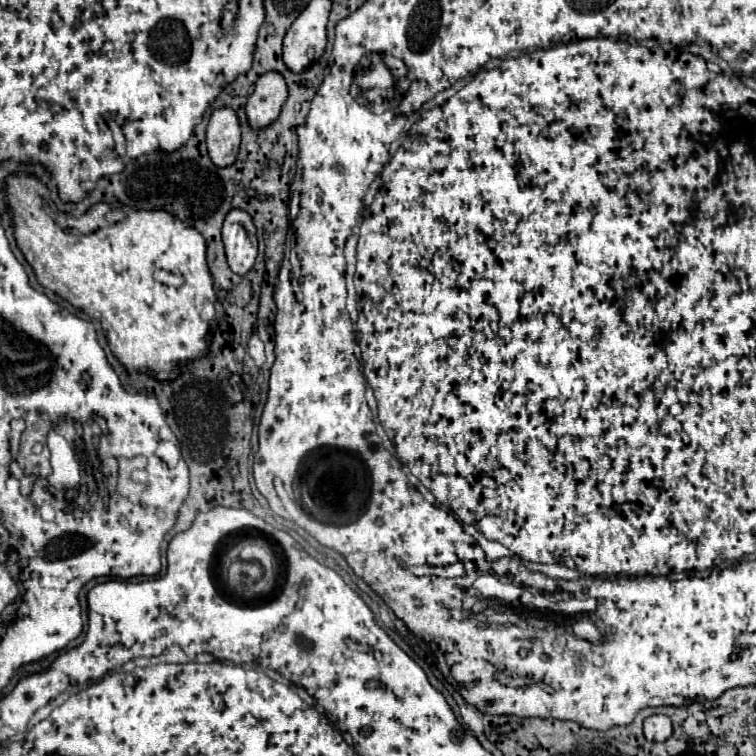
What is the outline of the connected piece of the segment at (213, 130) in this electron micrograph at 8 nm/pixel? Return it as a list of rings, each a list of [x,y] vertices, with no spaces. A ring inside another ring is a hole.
[[[219,108],[207,124],[207,150],[217,168],[231,166],[237,160],[241,130],[237,114],[231,108]]]

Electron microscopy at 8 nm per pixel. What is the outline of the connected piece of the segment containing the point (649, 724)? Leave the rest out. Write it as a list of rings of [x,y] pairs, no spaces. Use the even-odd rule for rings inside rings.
[[[655,714],[655,716],[649,716],[645,722],[643,722],[643,730],[645,730],[645,738],[647,740],[653,740],[653,742],[665,742],[673,728],[671,728],[671,720],[663,714]]]

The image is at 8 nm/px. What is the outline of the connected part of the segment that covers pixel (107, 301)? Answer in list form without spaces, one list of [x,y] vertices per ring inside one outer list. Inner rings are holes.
[[[33,176],[7,178],[7,198],[13,214],[17,246],[33,266],[39,284],[97,318],[107,334],[111,350],[127,370],[153,368],[153,372],[165,376],[165,372],[173,372],[177,360],[191,360],[205,352],[205,344],[211,342],[210,325],[199,318],[199,306],[207,300],[215,300],[215,292],[213,278],[205,264],[205,240],[201,240],[201,234],[195,228],[173,220],[169,212],[137,212],[133,208],[119,210],[109,204],[95,204],[81,218],[63,216],[53,206],[47,186]],[[111,212],[117,212],[117,218],[111,218]],[[155,270],[181,274],[185,284],[181,288],[163,286],[153,280]]]

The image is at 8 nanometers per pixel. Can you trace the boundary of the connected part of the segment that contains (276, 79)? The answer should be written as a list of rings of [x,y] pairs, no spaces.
[[[267,72],[255,84],[253,94],[249,96],[245,110],[249,126],[255,130],[267,128],[279,118],[281,106],[287,100],[287,84],[279,72]]]

